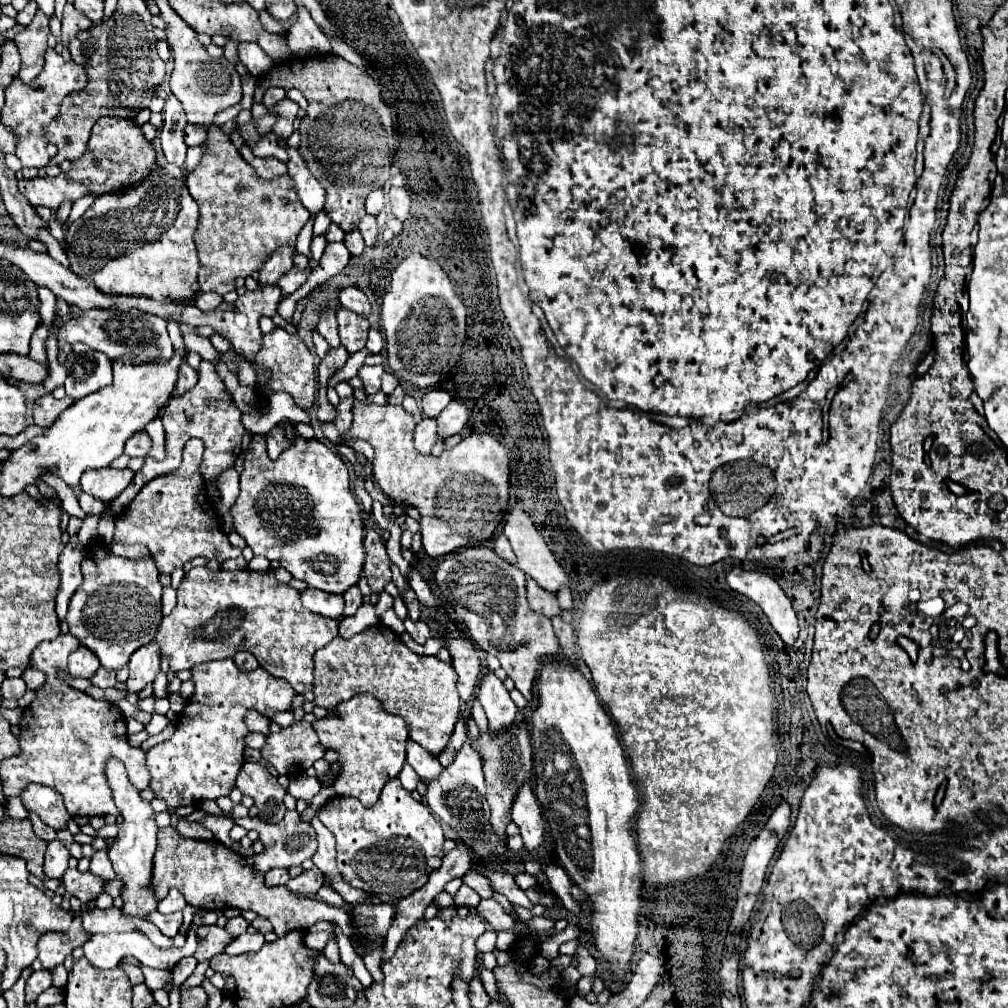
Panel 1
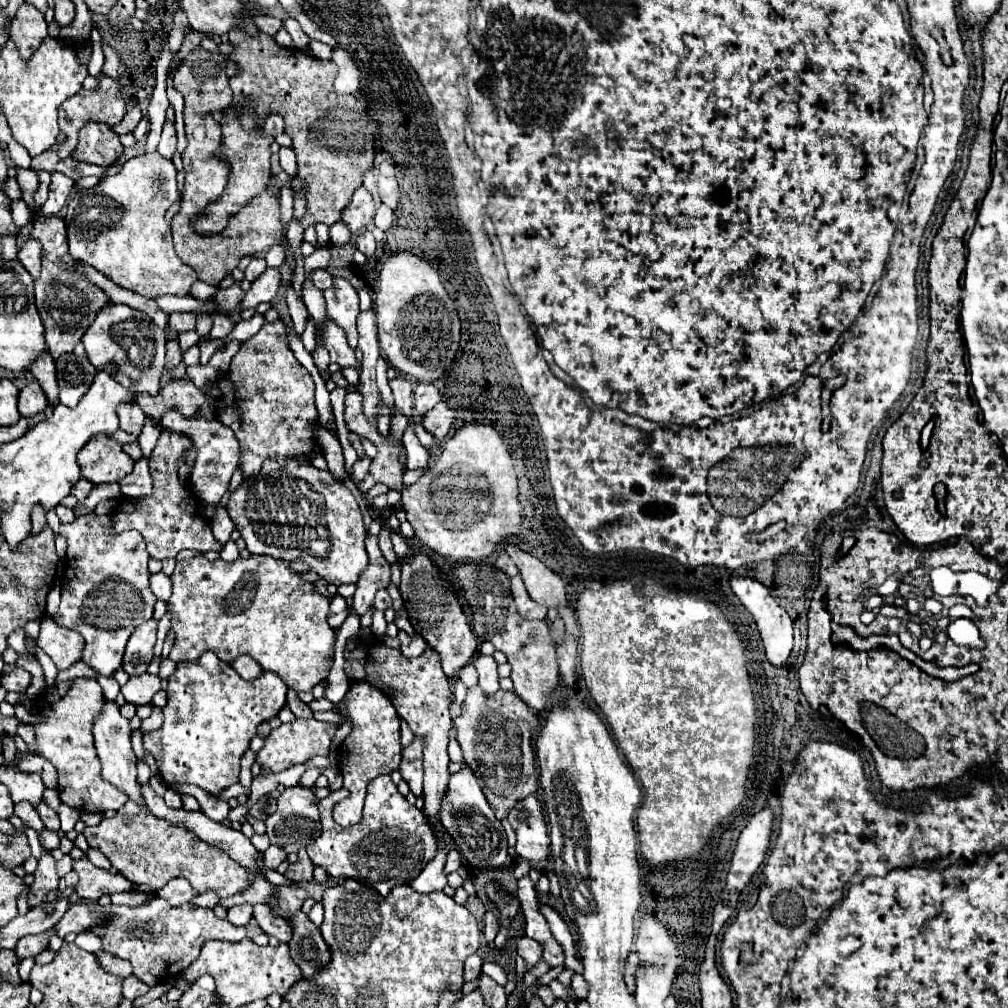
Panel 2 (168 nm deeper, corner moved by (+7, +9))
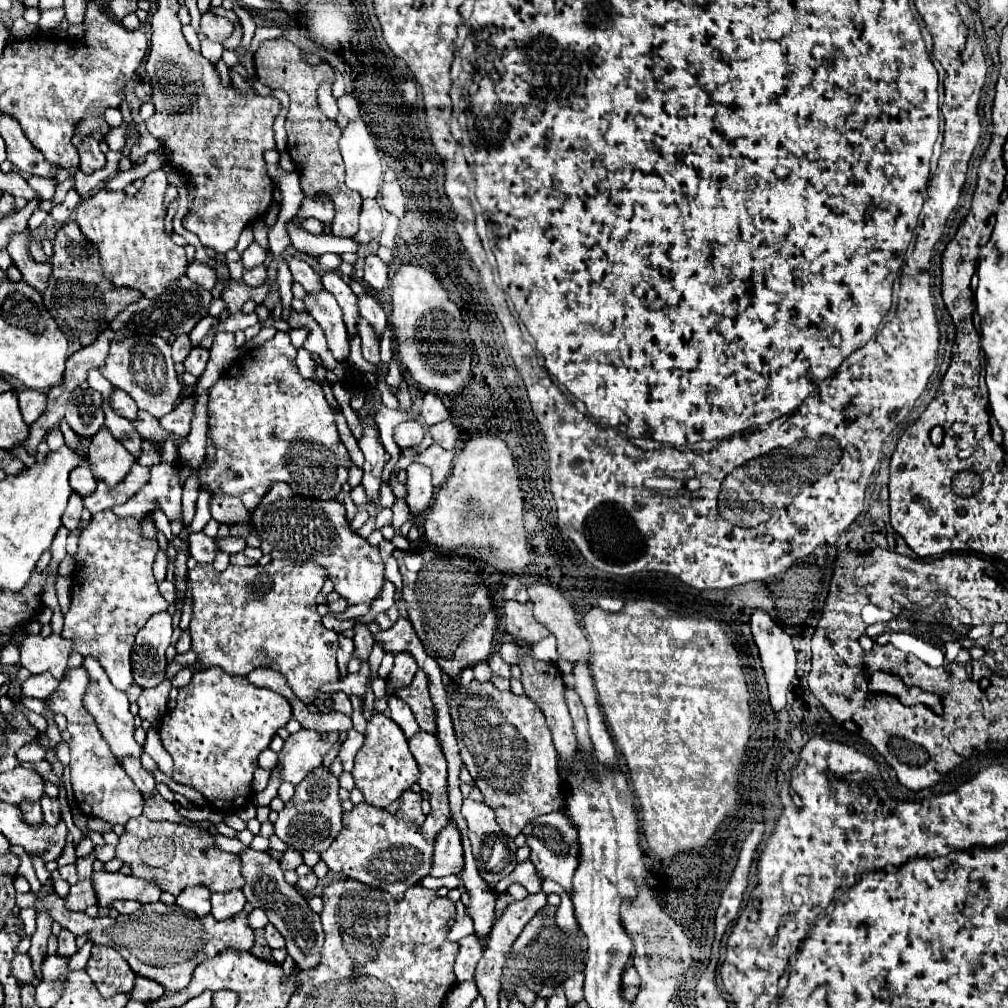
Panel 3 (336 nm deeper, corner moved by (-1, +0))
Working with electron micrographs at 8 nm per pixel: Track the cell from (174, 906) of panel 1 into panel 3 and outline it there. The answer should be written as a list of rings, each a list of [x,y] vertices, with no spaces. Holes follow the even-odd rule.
[[[202,885],[188,887],[176,897],[176,905],[202,917],[202,915],[210,913],[210,889],[202,887]]]

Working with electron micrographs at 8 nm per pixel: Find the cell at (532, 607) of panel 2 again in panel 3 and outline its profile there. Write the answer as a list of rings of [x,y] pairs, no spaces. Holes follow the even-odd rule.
[[[506,601],[504,603],[504,619],[506,619],[506,631],[512,637],[520,637],[522,641],[536,643],[544,637],[548,637],[548,629],[542,627],[534,615],[530,601],[528,603],[518,603],[518,601]]]

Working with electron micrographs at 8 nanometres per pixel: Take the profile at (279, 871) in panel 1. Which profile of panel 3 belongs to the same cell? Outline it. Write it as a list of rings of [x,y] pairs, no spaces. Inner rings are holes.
[[[288,849],[288,851],[284,853],[282,861],[280,861],[280,867],[282,867],[282,871],[288,871],[288,869],[296,869],[296,867],[302,865],[302,863],[304,863],[302,853],[300,853],[300,851],[292,851],[292,849]]]

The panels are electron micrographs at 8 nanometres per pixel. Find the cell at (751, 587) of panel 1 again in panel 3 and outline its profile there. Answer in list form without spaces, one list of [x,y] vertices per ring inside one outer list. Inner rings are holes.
[[[756,609],[752,613],[750,627],[752,627],[752,637],[754,637],[754,643],[758,647],[758,655],[760,655],[760,661],[762,661],[764,677],[766,677],[766,683],[768,683],[770,705],[778,713],[786,707],[786,695],[788,695],[790,685],[796,677],[796,651],[792,647],[792,637],[784,631],[784,627],[774,623],[772,617],[766,611],[760,611],[760,609]]]

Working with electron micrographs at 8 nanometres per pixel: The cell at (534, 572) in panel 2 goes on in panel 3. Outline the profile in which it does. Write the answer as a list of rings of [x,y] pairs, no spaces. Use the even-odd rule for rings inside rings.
[[[530,585],[528,595],[534,603],[534,617],[542,623],[558,643],[558,657],[572,665],[584,663],[590,655],[590,643],[576,623],[576,613],[562,591],[550,585]]]

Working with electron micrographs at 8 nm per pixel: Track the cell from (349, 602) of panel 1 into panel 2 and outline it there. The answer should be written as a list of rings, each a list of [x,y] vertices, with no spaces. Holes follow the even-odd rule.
[[[336,594],[332,600],[330,600],[330,614],[328,614],[328,624],[332,628],[340,628],[342,622],[346,620],[348,616],[348,604],[346,604],[346,598],[342,598],[340,594]]]

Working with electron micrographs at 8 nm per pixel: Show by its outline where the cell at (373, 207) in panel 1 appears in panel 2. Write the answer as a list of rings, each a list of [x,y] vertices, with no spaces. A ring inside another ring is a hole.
[[[360,186],[360,188],[354,192],[354,196],[352,196],[350,206],[344,210],[342,220],[350,226],[352,232],[358,232],[358,230],[366,228],[366,226],[372,222],[374,210],[376,210],[376,208],[374,208],[372,194],[370,194],[364,186]]]

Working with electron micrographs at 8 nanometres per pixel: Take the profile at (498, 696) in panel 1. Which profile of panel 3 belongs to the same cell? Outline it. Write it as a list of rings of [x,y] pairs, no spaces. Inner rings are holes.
[[[494,651],[492,655],[490,655],[490,659],[488,659],[488,665],[492,667],[492,673],[494,675],[500,675],[500,677],[510,677],[510,665],[500,657],[500,653],[498,651]]]

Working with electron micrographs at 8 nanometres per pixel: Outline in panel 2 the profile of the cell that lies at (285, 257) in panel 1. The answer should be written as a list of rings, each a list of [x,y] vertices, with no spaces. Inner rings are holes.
[[[252,258],[252,262],[248,264],[248,268],[246,268],[246,280],[250,280],[250,282],[254,282],[262,272],[266,270],[266,260],[264,258]]]

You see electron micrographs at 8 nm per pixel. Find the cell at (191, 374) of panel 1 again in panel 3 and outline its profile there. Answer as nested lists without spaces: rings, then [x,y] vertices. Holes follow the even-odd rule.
[[[178,335],[176,341],[172,343],[172,359],[174,359],[176,363],[182,363],[182,361],[188,357],[190,349],[192,349],[190,337],[188,337],[188,335]]]

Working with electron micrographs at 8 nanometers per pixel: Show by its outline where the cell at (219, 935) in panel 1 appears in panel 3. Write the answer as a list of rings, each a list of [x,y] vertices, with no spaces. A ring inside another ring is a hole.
[[[18,893],[16,905],[20,909],[32,907],[34,911],[48,911],[54,921],[58,921],[64,929],[72,931],[74,935],[90,933],[90,939],[96,945],[106,945],[116,949],[132,967],[136,975],[148,977],[158,981],[166,987],[166,991],[180,991],[190,983],[190,977],[194,969],[206,961],[208,957],[214,957],[222,953],[224,949],[236,949],[236,951],[250,951],[254,945],[254,931],[248,925],[248,913],[240,911],[224,921],[216,921],[212,913],[198,917],[190,911],[182,911],[178,905],[164,905],[162,901],[142,905],[138,911],[130,915],[118,915],[118,917],[88,917],[86,913],[74,913],[66,909],[64,897],[52,893],[44,899],[38,899],[38,893]]]

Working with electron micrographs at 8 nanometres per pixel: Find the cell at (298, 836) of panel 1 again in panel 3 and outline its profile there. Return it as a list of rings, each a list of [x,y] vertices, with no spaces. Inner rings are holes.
[[[316,767],[306,781],[296,785],[294,797],[286,803],[286,807],[280,811],[278,821],[274,823],[276,837],[280,837],[284,843],[288,843],[296,851],[314,849],[318,853],[326,851],[330,843],[338,837],[338,831],[342,831],[342,801],[338,797],[338,777],[330,773],[328,767]]]

